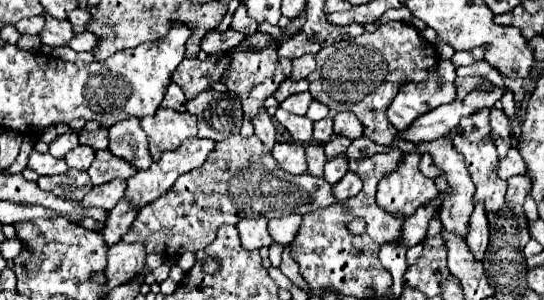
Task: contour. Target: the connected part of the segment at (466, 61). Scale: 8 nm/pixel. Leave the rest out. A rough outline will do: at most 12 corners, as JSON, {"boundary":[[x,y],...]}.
{"boundary":[[483,49],[457,51],[451,57],[455,67],[483,59]]}

